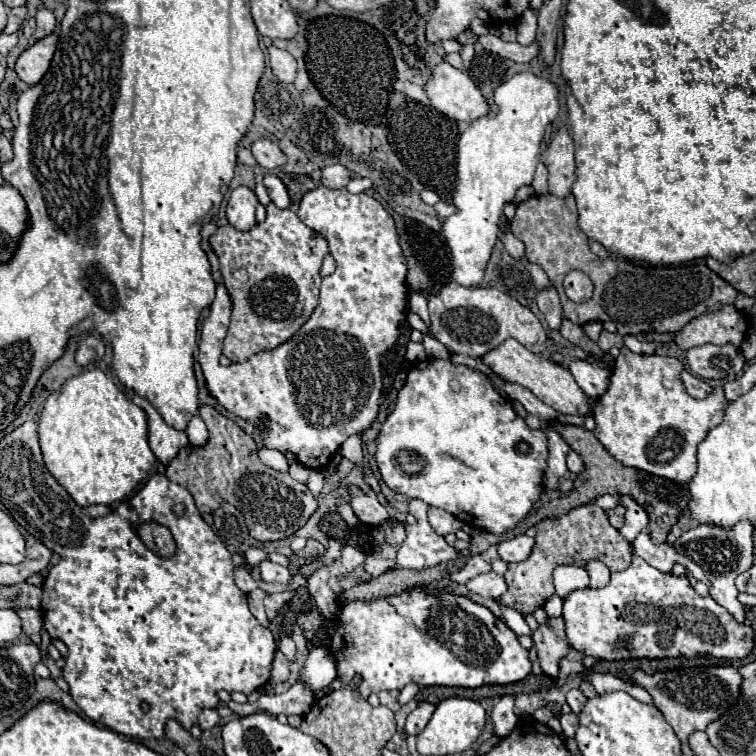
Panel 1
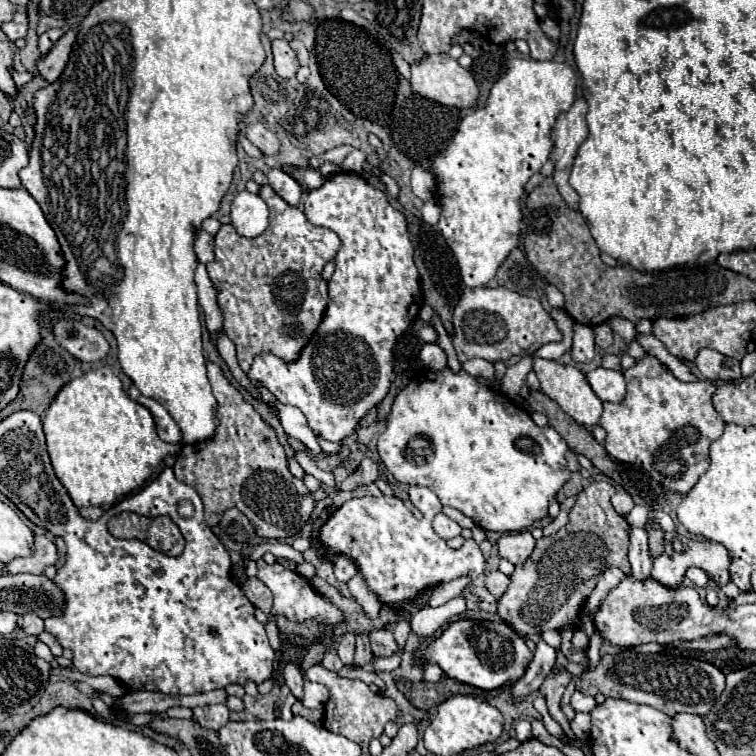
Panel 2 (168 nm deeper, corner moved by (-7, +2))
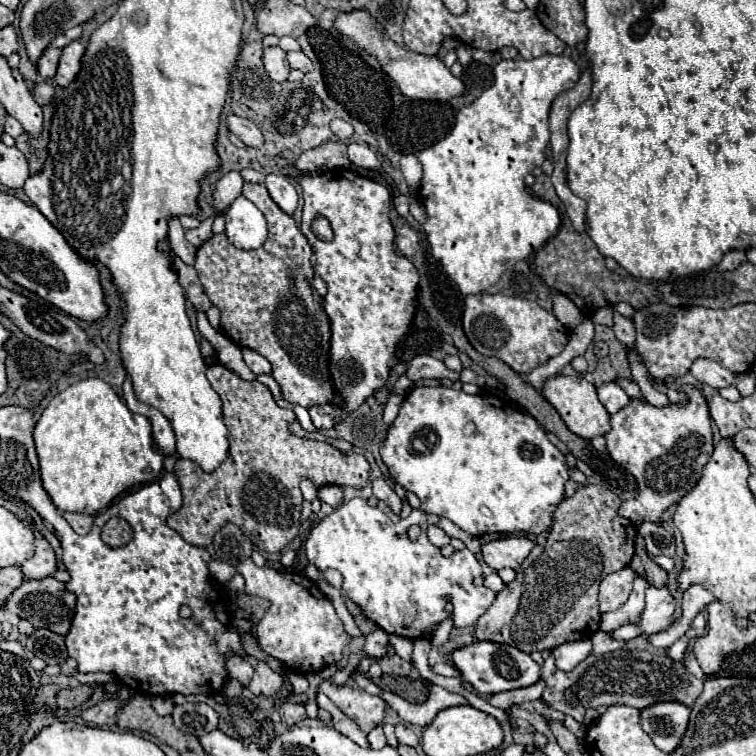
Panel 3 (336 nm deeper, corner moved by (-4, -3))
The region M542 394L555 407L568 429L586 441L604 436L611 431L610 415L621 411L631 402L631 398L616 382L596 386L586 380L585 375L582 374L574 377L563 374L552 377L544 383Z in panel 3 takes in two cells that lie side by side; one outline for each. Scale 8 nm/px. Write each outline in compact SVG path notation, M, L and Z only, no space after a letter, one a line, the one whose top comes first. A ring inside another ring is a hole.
M580 374L574 377L556 375L544 383L542 394L555 407L568 429L582 439L589 441L611 431L610 413L599 401L596 385L586 380L585 375Z
M616 382L601 384L596 386L596 390L599 401L601 401L601 404L610 415L621 411L623 407L631 402L631 398L627 396L627 393Z

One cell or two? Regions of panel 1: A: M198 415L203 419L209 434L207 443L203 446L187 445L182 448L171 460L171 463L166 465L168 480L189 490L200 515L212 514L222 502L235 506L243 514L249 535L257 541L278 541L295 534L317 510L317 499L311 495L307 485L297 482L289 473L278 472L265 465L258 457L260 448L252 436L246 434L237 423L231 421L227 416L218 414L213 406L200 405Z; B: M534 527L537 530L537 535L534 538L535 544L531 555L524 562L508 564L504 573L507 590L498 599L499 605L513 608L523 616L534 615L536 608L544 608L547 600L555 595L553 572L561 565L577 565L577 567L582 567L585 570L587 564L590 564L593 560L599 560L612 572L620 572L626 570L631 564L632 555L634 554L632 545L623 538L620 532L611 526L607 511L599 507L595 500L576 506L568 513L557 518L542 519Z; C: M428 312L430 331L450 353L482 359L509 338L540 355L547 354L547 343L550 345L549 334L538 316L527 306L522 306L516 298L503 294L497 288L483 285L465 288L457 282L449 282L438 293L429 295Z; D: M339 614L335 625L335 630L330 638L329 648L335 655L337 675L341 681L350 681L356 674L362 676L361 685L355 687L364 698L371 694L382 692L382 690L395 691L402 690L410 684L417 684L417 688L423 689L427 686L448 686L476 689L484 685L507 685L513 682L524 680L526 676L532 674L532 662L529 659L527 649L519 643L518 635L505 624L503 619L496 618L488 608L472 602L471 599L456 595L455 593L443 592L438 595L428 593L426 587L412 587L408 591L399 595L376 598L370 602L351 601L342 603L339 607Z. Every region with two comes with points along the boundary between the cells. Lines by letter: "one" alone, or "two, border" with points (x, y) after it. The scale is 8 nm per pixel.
A: one
B: one
C: one
D: one

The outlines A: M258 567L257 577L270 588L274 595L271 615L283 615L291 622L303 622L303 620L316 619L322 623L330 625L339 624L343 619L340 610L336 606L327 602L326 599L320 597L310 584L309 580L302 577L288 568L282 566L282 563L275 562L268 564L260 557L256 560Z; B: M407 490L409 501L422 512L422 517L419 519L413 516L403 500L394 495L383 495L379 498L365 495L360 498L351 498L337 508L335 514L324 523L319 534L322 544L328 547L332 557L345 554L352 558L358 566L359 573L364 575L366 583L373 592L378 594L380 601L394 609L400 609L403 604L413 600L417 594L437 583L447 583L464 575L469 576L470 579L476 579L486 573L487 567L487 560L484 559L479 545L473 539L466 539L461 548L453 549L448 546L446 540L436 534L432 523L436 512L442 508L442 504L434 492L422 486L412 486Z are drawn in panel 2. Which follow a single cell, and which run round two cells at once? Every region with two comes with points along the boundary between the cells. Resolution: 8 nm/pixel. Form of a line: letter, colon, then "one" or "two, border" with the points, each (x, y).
A: one
B: one

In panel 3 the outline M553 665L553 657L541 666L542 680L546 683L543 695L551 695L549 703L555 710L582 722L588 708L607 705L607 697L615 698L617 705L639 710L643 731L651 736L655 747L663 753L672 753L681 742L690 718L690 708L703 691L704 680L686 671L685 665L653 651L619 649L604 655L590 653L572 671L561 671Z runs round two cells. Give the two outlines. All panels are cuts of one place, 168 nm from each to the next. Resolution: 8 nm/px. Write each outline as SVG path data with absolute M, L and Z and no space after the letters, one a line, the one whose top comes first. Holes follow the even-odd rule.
M619 649L604 655L590 653L582 663L572 671L561 671L553 665L553 657L545 659L541 666L542 680L546 683L543 695L551 695L549 703L555 710L574 717L582 722L588 708L607 705L607 697L615 698L617 705L634 707L642 710L655 702L678 702L691 708L695 699L703 691L704 680L697 679L686 671L685 665L676 663L668 656L653 651Z
M655 702L639 710L643 731L651 736L655 747L672 753L681 742L690 718L690 708L678 702Z

